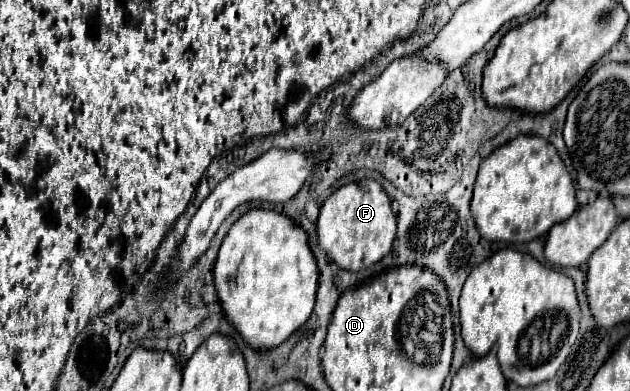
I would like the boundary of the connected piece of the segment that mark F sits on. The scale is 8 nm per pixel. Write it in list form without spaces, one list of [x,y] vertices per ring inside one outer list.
[[[374,179],[342,185],[324,201],[318,217],[318,243],[340,269],[366,269],[392,249],[396,237],[396,215],[392,213],[390,203],[388,193]]]

